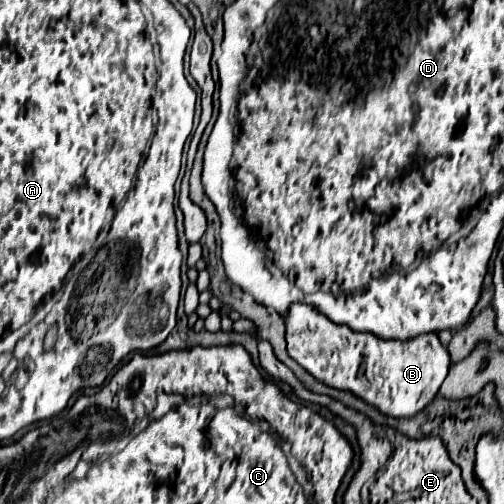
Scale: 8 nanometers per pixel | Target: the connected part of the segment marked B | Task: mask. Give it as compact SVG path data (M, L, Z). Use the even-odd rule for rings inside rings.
M290 306L286 314L288 354L316 380L356 394L386 416L416 416L438 394L448 370L450 354L438 334L418 334L410 342L374 338L374 334L354 334L348 326L336 326L316 306Z

